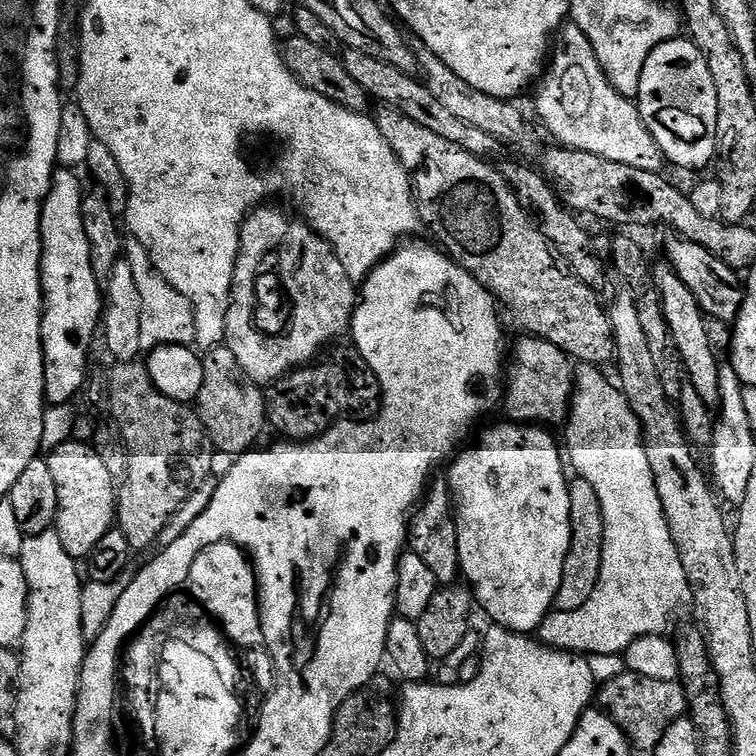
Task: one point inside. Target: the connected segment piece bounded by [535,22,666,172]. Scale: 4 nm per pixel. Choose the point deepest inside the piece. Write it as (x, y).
(578, 104)

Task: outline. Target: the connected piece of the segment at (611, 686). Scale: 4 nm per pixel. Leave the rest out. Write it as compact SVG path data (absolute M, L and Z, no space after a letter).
M627 670L621 673L621 676L599 685L599 707L624 731L628 743L637 753L655 753L668 727L676 720L685 719L690 708L689 693L684 693L683 683L680 682L658 682L658 678L642 678Z

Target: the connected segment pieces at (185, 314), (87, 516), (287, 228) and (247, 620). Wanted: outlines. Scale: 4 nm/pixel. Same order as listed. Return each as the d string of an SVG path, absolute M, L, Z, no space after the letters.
M131 238L125 239L122 244L123 259L128 261L130 271L134 273L134 283L138 286L138 295L142 297L142 349L151 350L170 346L171 344L196 344L196 312L192 308L192 303L162 274L157 272L152 264L150 254L141 244Z
M68 441L47 455L50 474L58 489L59 513L54 531L59 534L62 546L71 557L87 559L95 546L115 525L118 490L116 481L97 456L95 447L85 441Z
M261 206L249 212L248 217L244 220L244 225L240 227L240 253L236 259L236 269L232 275L232 294L228 302L226 334L224 335L224 344L230 350L230 354L234 354L234 358L240 369L243 370L245 377L257 386L271 386L283 376L296 371L297 368L311 365L315 361L312 359L331 340L336 340L343 332L345 335L349 331L352 314L356 311L358 303L357 285L350 278L350 274L346 274L346 266L342 266L342 262L336 257L336 251L331 248L328 241L323 240L303 219L297 218L295 215L292 215L293 217L287 216L282 209L272 207L276 206Z
M220 536L220 540L199 549L189 564L184 582L208 602L210 610L224 626L224 650L230 662L230 690L251 694L254 691L254 636L262 636L262 594L252 590L256 578L254 572L248 570L246 558L238 552L238 544L240 540L232 540L232 536Z

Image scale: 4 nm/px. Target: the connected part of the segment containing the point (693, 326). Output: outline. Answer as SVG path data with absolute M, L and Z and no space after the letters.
M667 262L658 263L653 267L652 279L654 287L660 301L662 310L666 314L666 322L670 326L670 334L674 334L674 344L678 346L680 357L684 360L684 370L687 383L698 390L698 395L702 397L702 402L710 406L720 403L720 370L721 361L716 361L716 352L712 349L712 336L708 333L709 321L706 319L698 298L690 294L690 286L678 278L678 274L673 270L671 264Z

